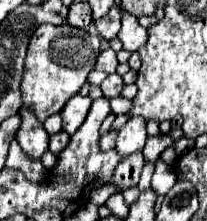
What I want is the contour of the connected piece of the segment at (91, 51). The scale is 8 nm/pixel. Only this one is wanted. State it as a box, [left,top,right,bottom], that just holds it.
[20,25,100,123]

